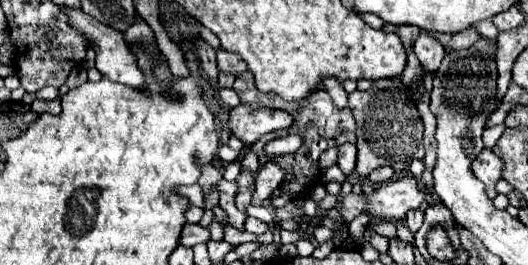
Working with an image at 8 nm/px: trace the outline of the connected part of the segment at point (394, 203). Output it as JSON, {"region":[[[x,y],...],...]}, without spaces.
{"region":[[[402,175],[380,185],[372,195],[366,195],[366,199],[362,195],[350,193],[342,203],[336,205],[336,209],[346,221],[352,221],[358,213],[400,221],[410,209],[420,207],[424,197],[426,191],[422,189],[420,179],[416,179],[414,175]]]}

